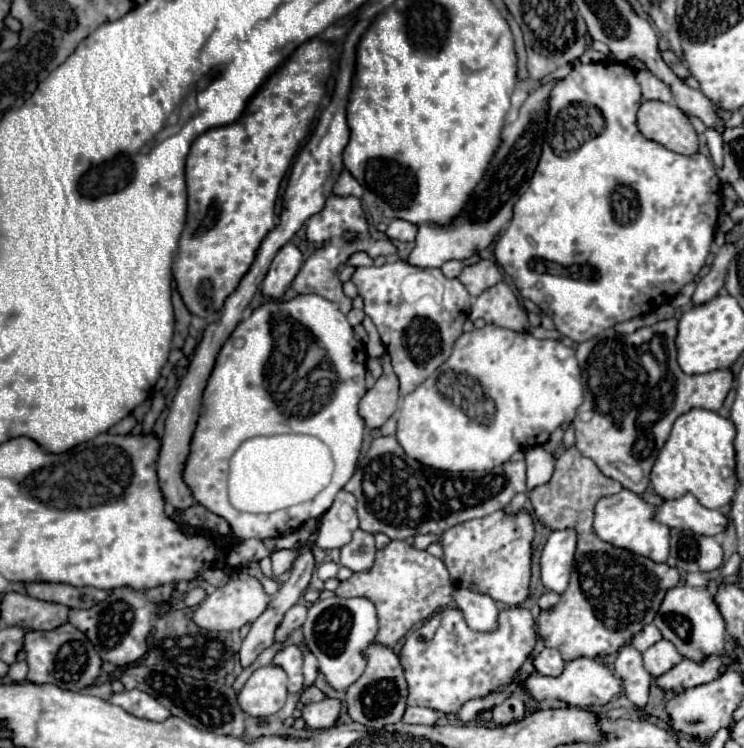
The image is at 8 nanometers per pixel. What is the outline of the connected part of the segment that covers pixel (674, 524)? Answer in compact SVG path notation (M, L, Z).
M685 494L675 500L663 500L655 508L653 518L669 528L691 530L703 536L721 534L727 526L727 518L719 510L703 508L693 494Z

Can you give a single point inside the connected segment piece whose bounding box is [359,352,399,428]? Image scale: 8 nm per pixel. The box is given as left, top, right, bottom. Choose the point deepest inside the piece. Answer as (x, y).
(379, 403)

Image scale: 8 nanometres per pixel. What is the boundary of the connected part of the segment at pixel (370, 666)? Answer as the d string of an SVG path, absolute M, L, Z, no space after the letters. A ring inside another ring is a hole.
M373 644L365 650L367 666L365 672L359 676L355 684L347 688L347 714L353 722L367 726L369 730L381 730L387 724L395 724L405 714L405 700L407 700L407 682L399 664L397 654L391 648Z

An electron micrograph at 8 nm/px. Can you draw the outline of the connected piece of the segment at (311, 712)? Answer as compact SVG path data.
M323 700L319 704L309 704L303 708L303 718L309 728L329 728L337 720L341 710L339 700Z

